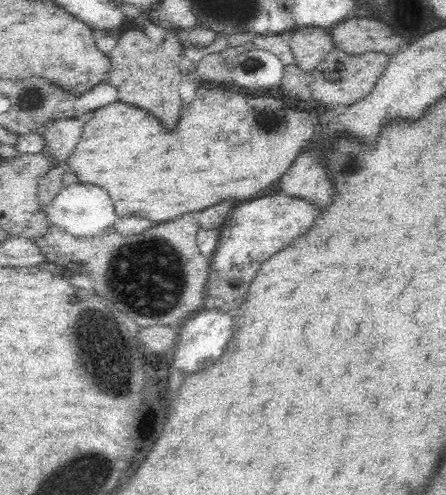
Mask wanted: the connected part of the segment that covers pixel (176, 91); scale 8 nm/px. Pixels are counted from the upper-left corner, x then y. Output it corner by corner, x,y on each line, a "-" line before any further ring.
130,25
122,29
117,45
111,50
111,67
107,74
108,83
117,90
117,100
140,107
156,118
162,118
166,128
174,128
183,109
180,97
180,82
184,73
184,65
177,64
166,54
162,44
153,43
136,26

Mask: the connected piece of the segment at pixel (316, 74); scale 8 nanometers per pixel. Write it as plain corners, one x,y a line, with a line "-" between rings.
335,47
330,50
320,64
312,71
312,92
310,100
320,106
329,108
332,105
350,106
372,92
376,81
382,76
390,62
391,55
383,52
363,52
359,55
348,54

